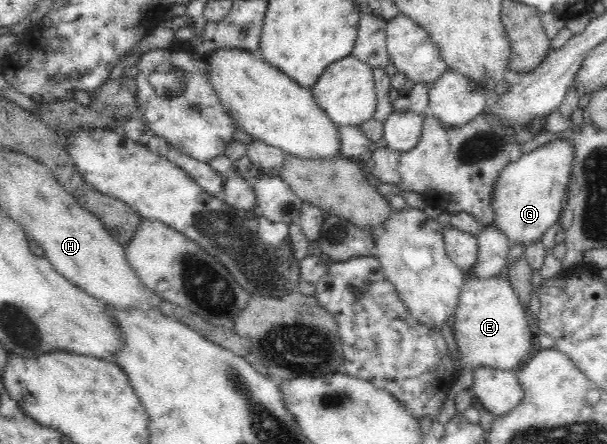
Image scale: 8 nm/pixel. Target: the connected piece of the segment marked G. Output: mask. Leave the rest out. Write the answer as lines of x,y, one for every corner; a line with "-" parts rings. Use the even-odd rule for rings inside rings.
569,138
553,139
531,152
525,152
517,161
506,165
497,177
495,191
493,191
493,210
495,221
493,224
503,230
509,236
510,243
529,245
541,240
543,232
558,221
568,191
568,183
571,179
572,163
574,160
574,145

